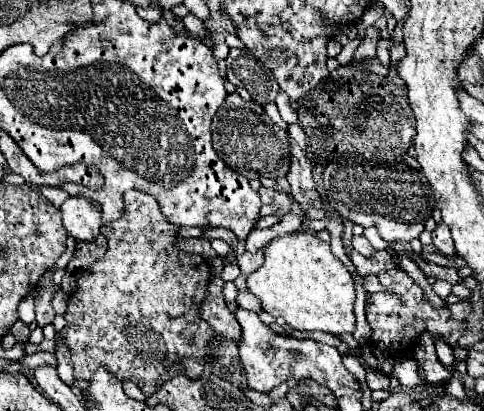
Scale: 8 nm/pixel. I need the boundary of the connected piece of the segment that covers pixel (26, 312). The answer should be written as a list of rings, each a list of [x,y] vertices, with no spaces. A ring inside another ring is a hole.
[[[27,295],[21,303],[19,303],[19,319],[25,325],[31,325],[35,321],[35,311],[33,311],[33,295]]]

